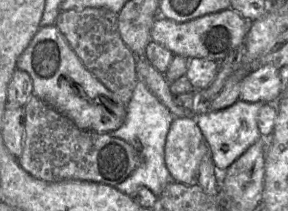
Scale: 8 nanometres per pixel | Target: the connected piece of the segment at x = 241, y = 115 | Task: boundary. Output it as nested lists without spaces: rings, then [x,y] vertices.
[[[237,100],[231,106],[218,110],[209,111],[196,117],[196,122],[206,140],[209,154],[218,172],[224,172],[241,156],[251,145],[260,140],[257,115],[265,102],[246,102]]]

